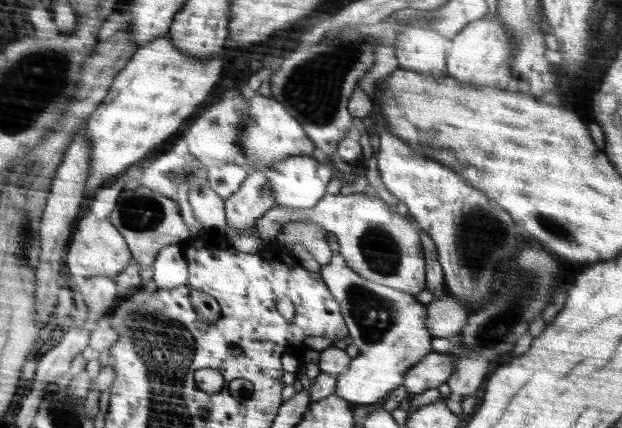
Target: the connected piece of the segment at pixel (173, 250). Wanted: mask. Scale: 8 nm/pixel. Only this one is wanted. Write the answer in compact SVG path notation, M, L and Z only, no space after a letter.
M174 244L159 252L152 265L152 279L160 289L172 289L188 283L187 261L185 245Z

